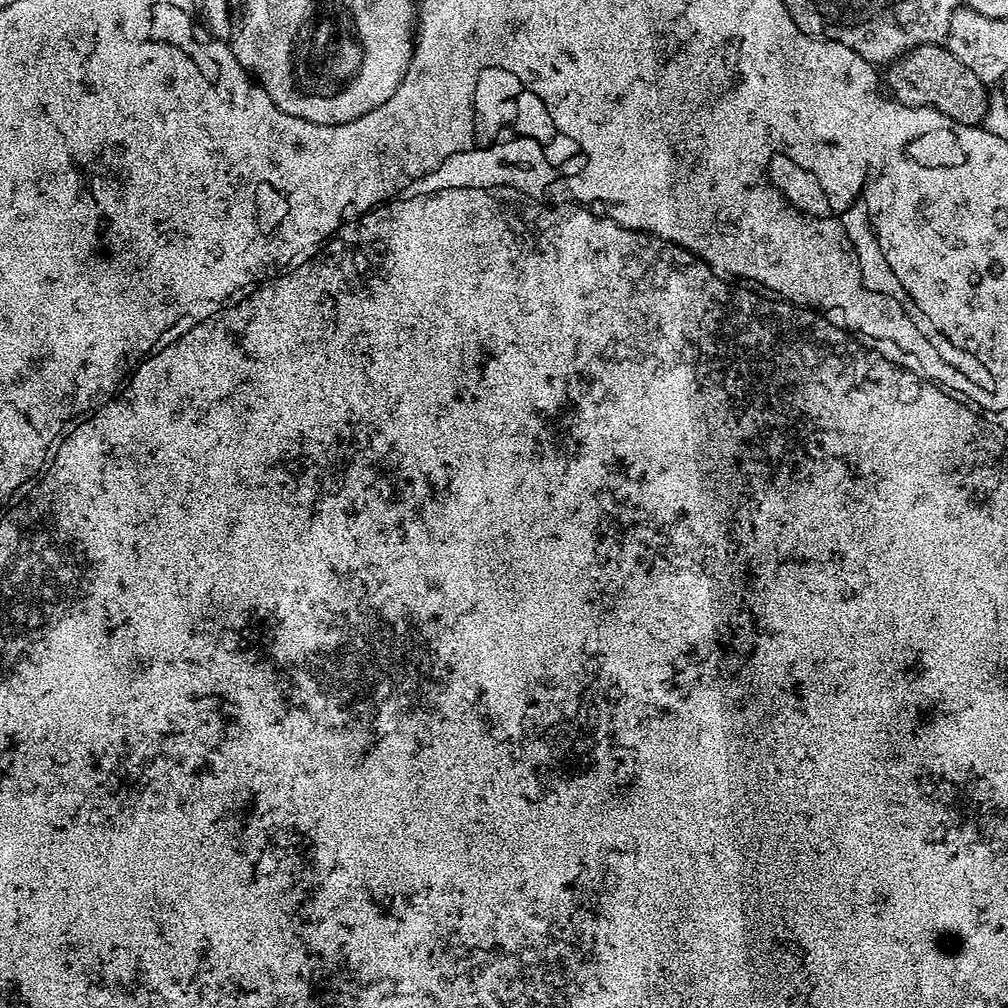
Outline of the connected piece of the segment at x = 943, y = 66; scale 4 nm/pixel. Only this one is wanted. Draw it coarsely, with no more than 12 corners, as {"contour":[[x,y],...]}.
{"contour":[[943,44],[895,61],[895,99],[983,125],[989,89]]}

